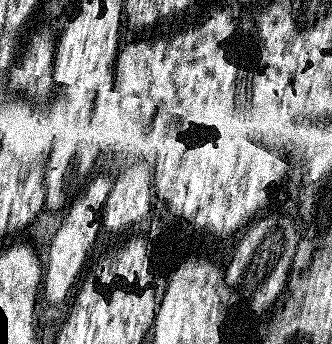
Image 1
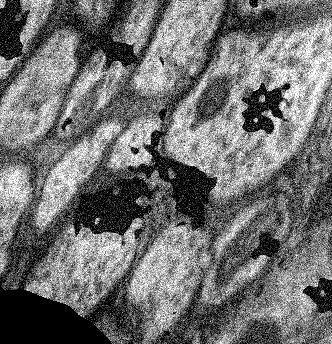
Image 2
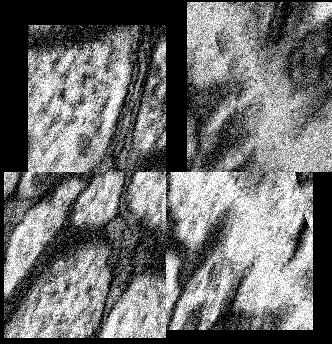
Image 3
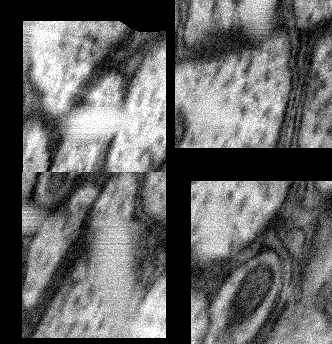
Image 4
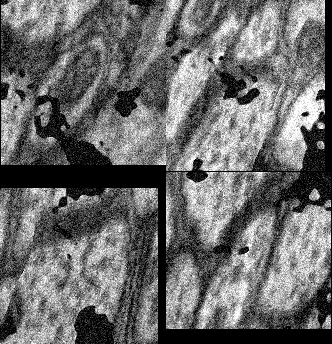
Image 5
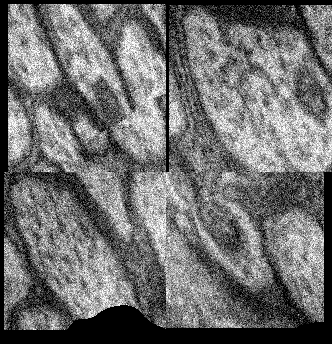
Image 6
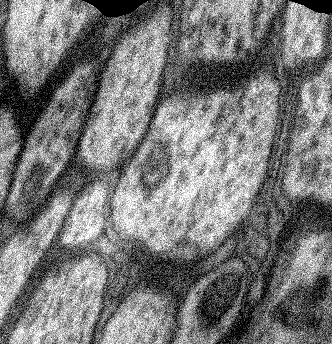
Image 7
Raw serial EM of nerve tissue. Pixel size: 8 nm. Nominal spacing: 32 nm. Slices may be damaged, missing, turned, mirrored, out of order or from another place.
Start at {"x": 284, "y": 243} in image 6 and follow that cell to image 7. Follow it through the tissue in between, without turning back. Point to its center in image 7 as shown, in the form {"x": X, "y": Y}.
{"x": 135, "y": 339}

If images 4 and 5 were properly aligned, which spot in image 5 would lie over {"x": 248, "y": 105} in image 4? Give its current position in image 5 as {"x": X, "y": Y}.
{"x": 85, "y": 290}

